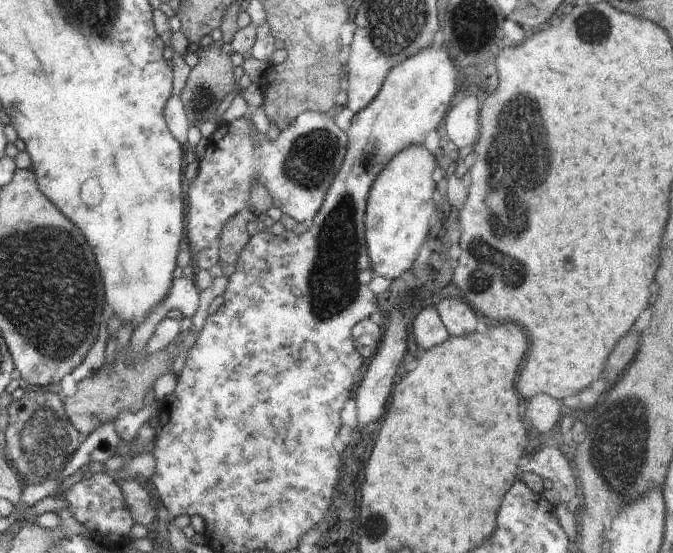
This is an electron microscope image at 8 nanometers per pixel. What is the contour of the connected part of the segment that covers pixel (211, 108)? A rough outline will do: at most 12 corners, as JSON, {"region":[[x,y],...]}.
{"region":[[229,50],[198,51],[180,98],[188,120],[214,120],[234,88]]}

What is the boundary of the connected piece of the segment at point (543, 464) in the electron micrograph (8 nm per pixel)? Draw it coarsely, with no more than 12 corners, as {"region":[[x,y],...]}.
{"region":[[546,444],[528,472],[552,481],[544,496],[554,507],[580,494],[569,461]]}

